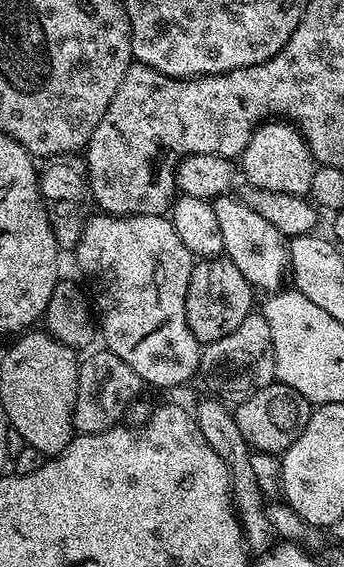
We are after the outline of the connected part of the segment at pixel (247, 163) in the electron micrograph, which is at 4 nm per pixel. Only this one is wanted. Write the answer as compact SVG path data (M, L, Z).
M268 119L256 126L250 143L238 158L242 177L245 177L248 185L262 187L266 191L308 195L310 183L314 183L314 171L318 166L299 128L292 123L283 125L280 121L283 120Z

